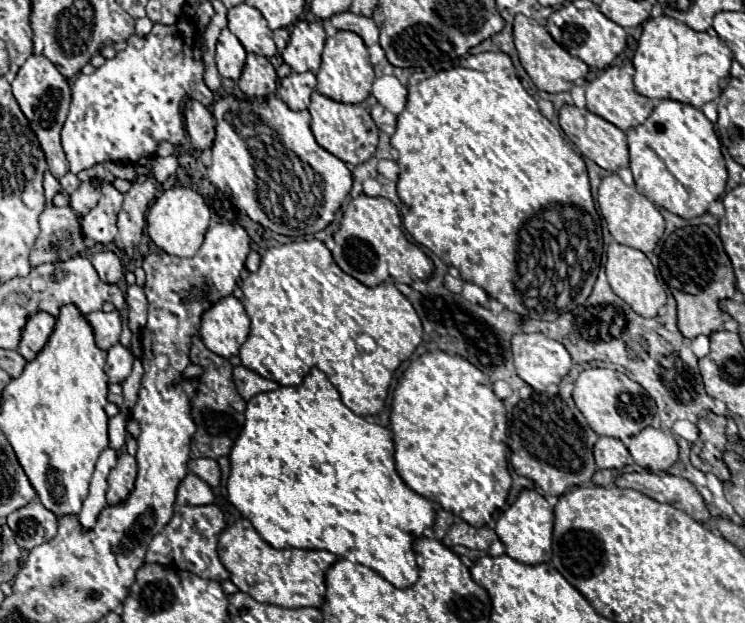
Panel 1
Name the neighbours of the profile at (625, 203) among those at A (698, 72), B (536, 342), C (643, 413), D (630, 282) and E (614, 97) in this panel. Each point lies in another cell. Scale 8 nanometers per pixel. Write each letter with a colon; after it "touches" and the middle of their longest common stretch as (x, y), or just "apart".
A: apart
B: apart
C: apart
D: touches (630, 246)
E: apart

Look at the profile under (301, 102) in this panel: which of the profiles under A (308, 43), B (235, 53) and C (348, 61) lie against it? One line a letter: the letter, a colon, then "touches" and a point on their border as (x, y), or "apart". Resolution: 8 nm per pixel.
A: touches (304, 72)
B: apart
C: touches (317, 81)

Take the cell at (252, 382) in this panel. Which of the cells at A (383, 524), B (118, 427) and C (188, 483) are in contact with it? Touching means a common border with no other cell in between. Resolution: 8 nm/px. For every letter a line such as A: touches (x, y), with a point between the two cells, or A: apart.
A: touches (263, 392)
B: apart
C: apart

